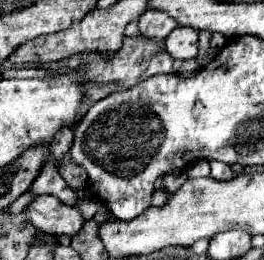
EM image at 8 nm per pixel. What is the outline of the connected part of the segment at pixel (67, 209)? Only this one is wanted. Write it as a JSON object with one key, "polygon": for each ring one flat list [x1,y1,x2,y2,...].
{"polygon":[[38,196,34,202,28,204,24,212,38,230,54,236,66,234,72,238,82,230,86,222,76,206,66,206,54,196]]}

